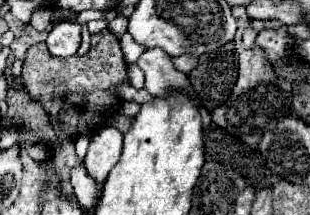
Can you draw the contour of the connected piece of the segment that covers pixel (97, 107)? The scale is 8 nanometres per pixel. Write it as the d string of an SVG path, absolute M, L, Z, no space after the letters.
M103 29L101 33L91 35L91 49L81 57L53 57L47 51L45 43L29 47L23 61L21 81L31 99L43 105L49 117L55 117L65 139L75 141L81 135L93 135L93 131L103 127L111 119L111 115L121 111L119 85L127 83L129 79L119 39L111 31Z

